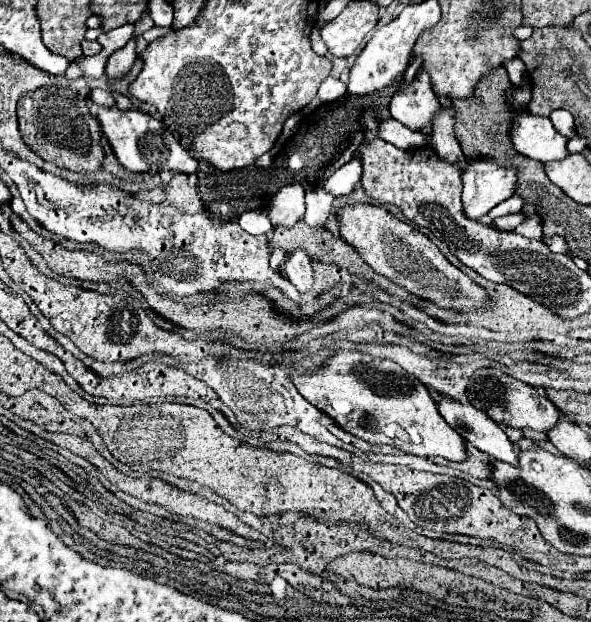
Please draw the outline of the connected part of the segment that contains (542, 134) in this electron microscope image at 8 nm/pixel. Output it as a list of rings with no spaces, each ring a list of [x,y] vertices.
[[[523,85],[519,87],[513,87],[513,91],[509,91],[507,95],[507,103],[509,103],[509,109],[513,111],[513,127],[509,129],[509,135],[511,135],[511,143],[515,147],[517,153],[529,157],[529,159],[535,159],[535,161],[541,161],[541,163],[549,163],[549,161],[557,161],[557,159],[565,159],[569,155],[567,151],[567,139],[555,131],[553,123],[549,117],[535,117],[527,111],[527,105],[531,101],[531,91]]]

